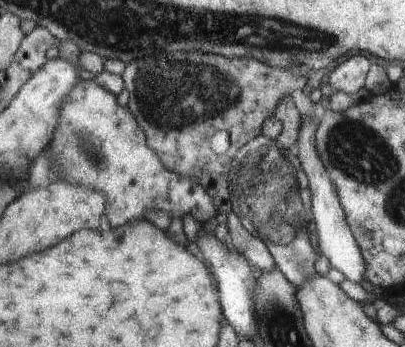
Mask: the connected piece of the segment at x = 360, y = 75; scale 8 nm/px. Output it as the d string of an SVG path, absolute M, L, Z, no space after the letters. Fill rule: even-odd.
M354 54L352 58L344 60L330 72L329 84L336 92L342 90L348 94L356 94L364 86L368 68L370 68L370 62L364 56Z

